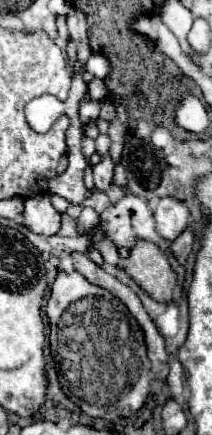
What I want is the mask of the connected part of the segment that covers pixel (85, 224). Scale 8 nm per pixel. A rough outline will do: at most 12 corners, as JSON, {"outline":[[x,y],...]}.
{"outline":[[83,207],[77,217],[77,231],[85,235],[99,223],[99,213]]}

